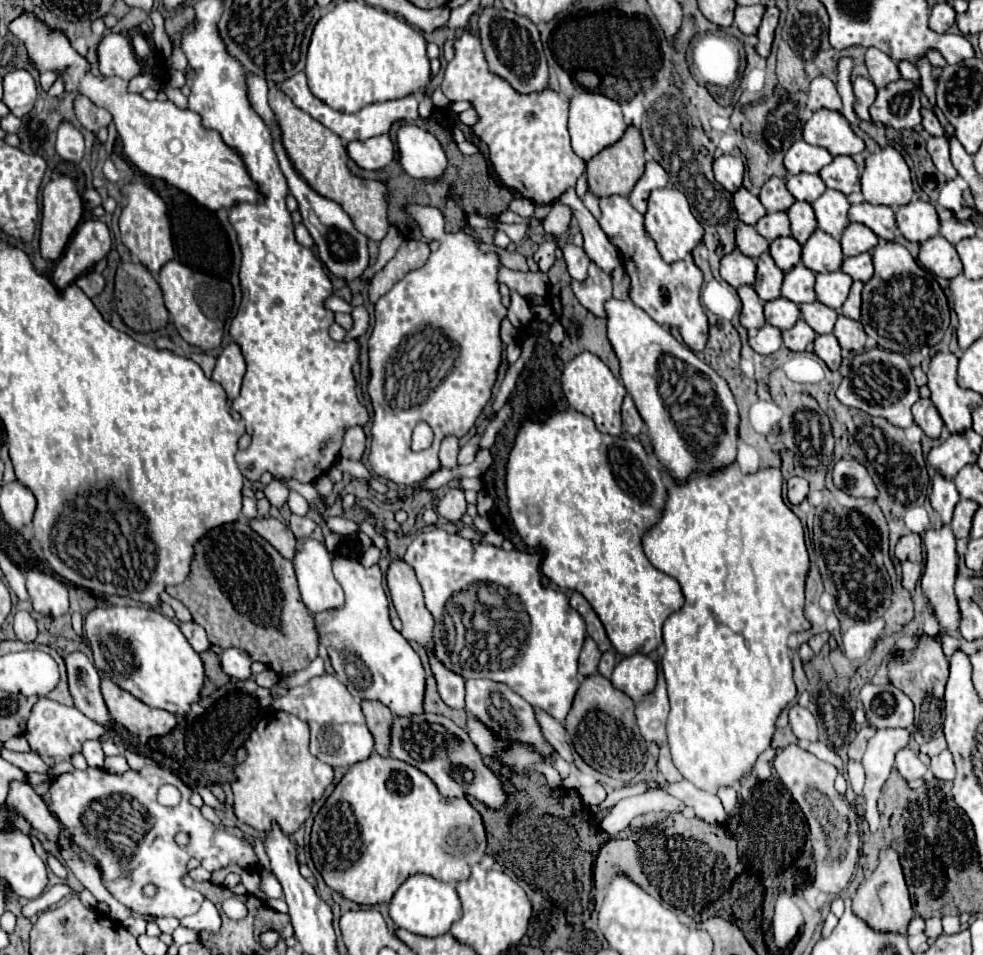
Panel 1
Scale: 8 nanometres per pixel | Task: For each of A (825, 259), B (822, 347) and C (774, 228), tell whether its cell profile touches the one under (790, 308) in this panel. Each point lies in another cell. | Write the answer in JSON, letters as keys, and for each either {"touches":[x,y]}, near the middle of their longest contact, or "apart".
{"A":"apart","B":"apart","C":"apart"}

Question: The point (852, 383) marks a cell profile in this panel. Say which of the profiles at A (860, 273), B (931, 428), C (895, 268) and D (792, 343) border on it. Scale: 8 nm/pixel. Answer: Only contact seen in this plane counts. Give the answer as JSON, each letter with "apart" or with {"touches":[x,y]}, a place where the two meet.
{"A":"apart","B":{"touches":[911,410]},"C":{"touches":[889,350]},"D":"apart"}

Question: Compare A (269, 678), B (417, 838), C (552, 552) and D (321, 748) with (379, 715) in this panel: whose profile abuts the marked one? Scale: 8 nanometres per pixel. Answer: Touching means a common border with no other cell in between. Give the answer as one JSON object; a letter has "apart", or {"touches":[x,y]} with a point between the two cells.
{"A":"apart","B":{"touches":[380,754]},"C":"apart","D":{"touches":[367,725]}}

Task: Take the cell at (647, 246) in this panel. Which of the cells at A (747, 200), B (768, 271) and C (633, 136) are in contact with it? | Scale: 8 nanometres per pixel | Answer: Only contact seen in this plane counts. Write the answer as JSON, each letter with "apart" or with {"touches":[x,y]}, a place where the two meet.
{"A":"apart","B":"apart","C":{"touches":[612,195]}}

